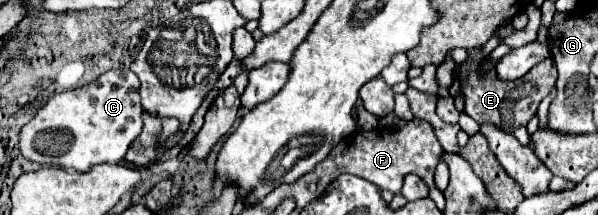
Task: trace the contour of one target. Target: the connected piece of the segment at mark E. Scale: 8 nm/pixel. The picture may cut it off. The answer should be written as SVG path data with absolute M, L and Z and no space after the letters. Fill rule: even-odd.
M473 49L473 51L469 51L469 59L455 69L455 73L459 73L461 89L465 95L465 113L471 115L477 123L491 121L499 129L513 133L513 129L517 129L519 125L529 123L529 119L537 113L537 105L541 103L541 99L545 95L549 95L551 89L555 87L555 81L557 81L555 63L549 57L543 63L535 65L525 77L515 79L515 81L501 81L501 79L497 79L495 71L489 71L485 77L481 77L481 75L477 75L477 71L473 71L473 65L479 65L483 59L485 59L485 55L481 55L479 49Z

